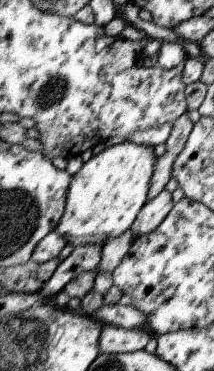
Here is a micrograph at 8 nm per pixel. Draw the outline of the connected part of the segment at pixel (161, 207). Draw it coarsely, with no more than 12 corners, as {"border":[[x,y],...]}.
{"border":[[166,190],[147,201],[132,223],[135,239],[152,233],[173,205]]}

